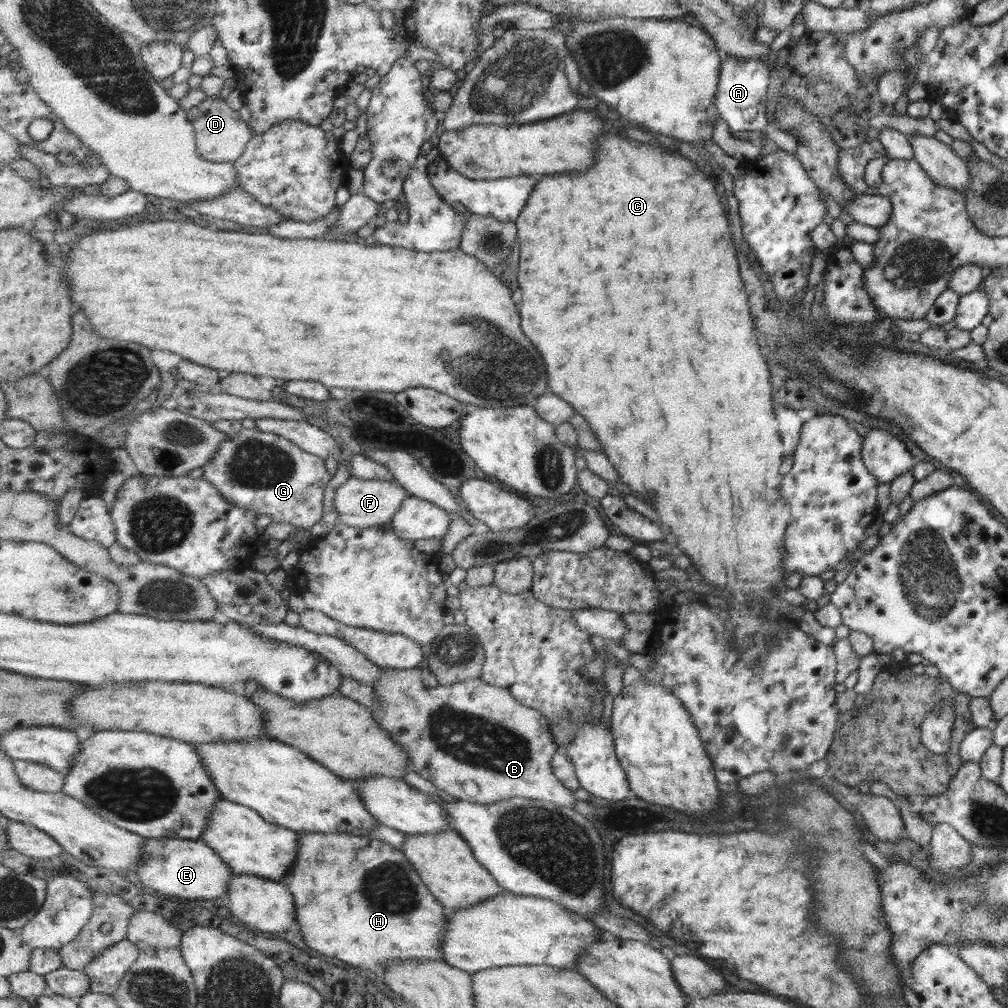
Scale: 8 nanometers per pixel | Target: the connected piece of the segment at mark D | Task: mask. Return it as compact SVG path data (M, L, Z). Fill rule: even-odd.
M207 97L201 104L190 107L186 113L191 124L194 124L198 151L210 161L237 162L255 134L250 123L241 120L239 112L230 108L229 104L221 98Z

